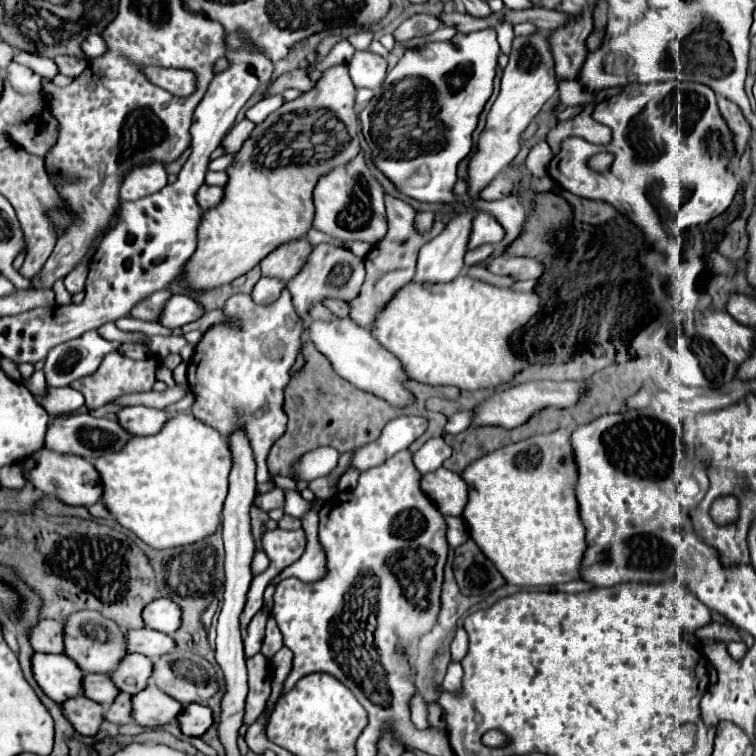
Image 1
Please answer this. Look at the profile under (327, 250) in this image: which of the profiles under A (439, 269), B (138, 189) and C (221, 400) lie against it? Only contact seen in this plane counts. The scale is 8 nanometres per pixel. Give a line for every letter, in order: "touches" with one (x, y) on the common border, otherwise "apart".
A: apart
B: apart
C: touches (293, 304)

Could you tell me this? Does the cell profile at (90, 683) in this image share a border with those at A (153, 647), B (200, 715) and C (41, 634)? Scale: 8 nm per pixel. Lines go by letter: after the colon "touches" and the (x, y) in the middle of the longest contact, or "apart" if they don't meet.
A: apart
B: apart
C: apart

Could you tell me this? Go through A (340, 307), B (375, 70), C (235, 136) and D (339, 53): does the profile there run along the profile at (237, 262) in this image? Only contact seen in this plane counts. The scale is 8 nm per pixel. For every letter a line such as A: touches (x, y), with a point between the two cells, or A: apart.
A: apart
B: touches (350, 76)
C: touches (246, 138)
D: touches (332, 66)

